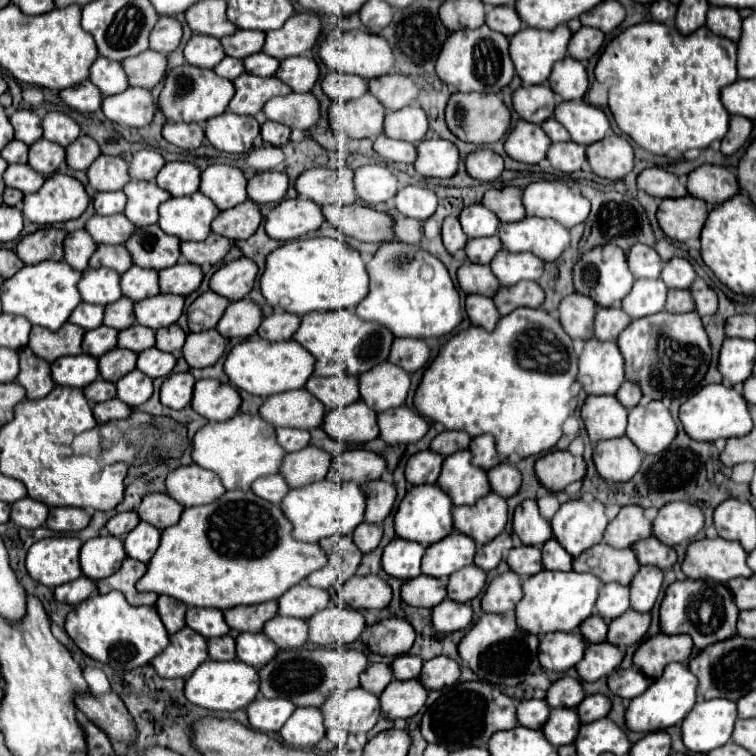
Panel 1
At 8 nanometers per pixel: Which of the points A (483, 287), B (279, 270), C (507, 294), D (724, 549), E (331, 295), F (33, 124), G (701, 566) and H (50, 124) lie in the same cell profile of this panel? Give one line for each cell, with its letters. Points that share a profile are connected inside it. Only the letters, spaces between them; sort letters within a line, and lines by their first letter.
A
B E
C
D G
F
H

